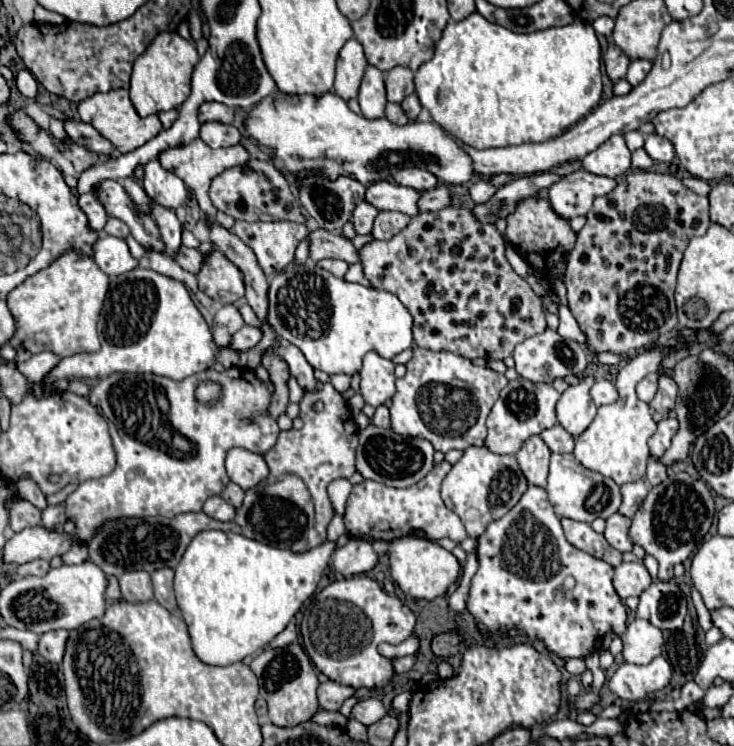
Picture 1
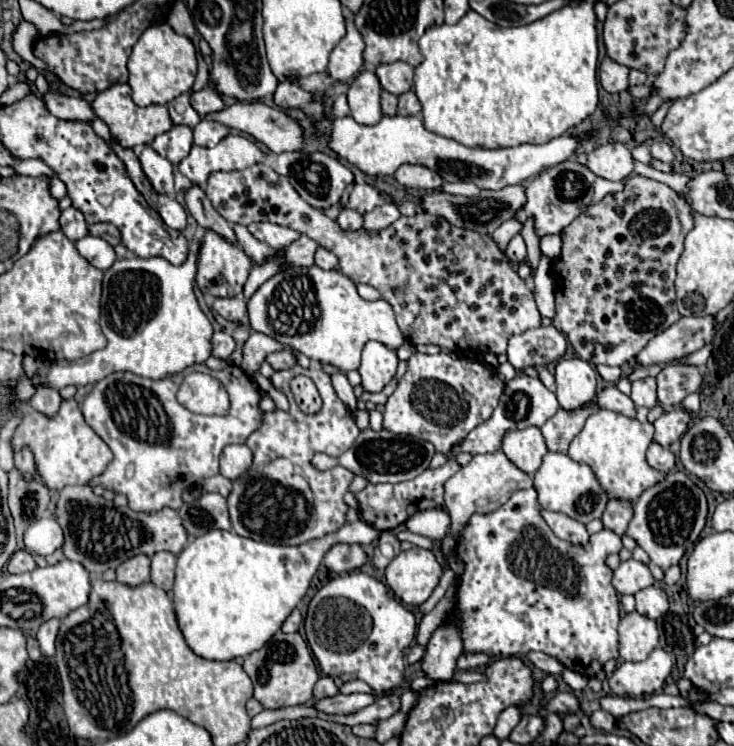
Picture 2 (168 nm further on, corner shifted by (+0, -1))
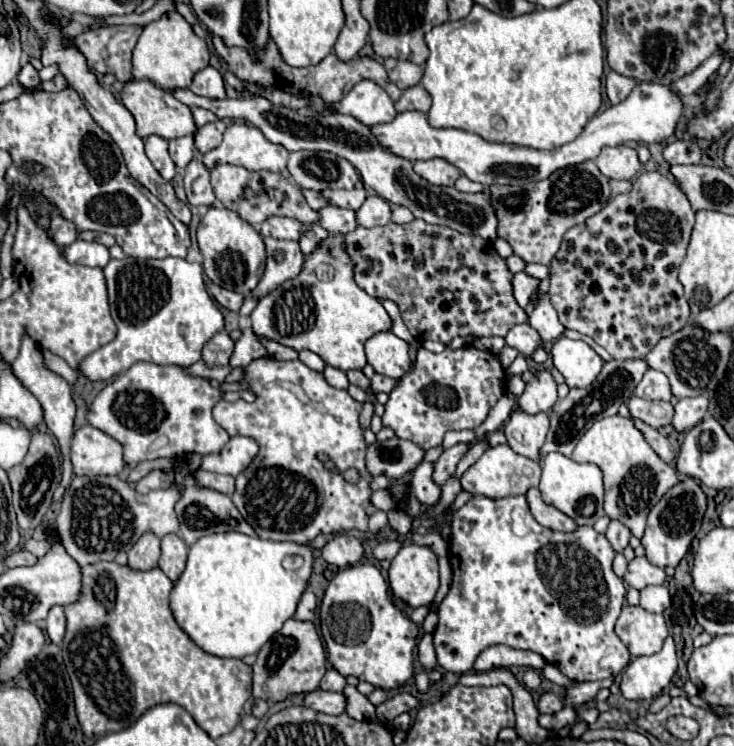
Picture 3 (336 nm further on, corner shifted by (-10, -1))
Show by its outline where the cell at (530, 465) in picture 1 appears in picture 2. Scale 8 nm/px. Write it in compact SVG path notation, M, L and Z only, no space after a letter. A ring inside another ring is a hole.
M536 426L508 430L502 436L502 450L512 464L528 474L534 474L538 470L538 464L542 464L542 456L548 452L546 442L542 440L542 432Z

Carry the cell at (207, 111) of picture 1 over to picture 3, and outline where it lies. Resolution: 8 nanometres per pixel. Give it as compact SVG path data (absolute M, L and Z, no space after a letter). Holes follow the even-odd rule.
M208 66L204 70L200 70L192 84L190 84L190 90L196 94L196 96L204 96L204 98L212 98L212 100L222 100L226 98L226 88L224 88L224 78L222 74Z

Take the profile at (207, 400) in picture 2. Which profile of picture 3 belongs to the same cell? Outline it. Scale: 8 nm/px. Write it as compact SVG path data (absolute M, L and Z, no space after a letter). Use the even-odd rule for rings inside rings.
M258 358L246 368L246 382L250 382L252 392L256 392L256 400L252 404L244 402L242 398L236 402L220 400L212 414L214 420L228 432L228 434L242 434L250 436L258 442L260 452L252 460L252 464L240 472L236 478L236 490L232 494L232 502L244 516L244 520L254 528L254 532L264 540L290 540L298 544L306 544L320 534L330 534L336 530L368 530L368 516L366 506L370 504L370 480L364 466L364 430L360 428L358 416L362 404L356 402L348 390L338 390L326 382L320 372L310 370L300 360L282 362L274 358ZM320 452L328 454L340 470L356 468L360 474L358 484L350 484L344 480L342 474L326 472L322 462L316 458Z

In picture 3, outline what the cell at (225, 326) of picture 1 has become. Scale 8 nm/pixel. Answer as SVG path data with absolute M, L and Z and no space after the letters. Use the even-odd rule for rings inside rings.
M210 284L210 294L214 296L214 300L222 306L222 308L228 308L228 310L232 310L232 312L238 312L240 308L242 308L242 302L244 302L244 298L238 294L238 292L230 292L230 290L226 290L226 288L222 288L222 286L216 286L216 284Z

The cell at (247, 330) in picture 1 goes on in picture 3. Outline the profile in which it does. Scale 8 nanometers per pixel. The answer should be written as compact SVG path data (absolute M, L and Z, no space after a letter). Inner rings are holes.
M218 332L216 336L212 336L204 350L202 350L202 360L208 366L220 366L220 364L228 364L230 356L234 352L234 340L230 338L228 332Z

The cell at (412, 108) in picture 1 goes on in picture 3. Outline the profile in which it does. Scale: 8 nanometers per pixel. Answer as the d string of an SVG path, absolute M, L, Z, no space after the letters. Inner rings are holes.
M412 86L408 90L402 92L402 98L394 104L398 112L406 112L406 110L418 110L418 112L428 112L432 106L432 98L430 94L420 86Z

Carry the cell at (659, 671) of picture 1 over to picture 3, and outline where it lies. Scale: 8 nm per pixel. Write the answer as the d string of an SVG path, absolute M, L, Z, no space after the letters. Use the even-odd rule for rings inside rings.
M668 636L662 650L652 656L640 656L632 660L620 680L622 696L628 700L650 702L670 686L672 676L676 674L678 660L674 650L674 640Z

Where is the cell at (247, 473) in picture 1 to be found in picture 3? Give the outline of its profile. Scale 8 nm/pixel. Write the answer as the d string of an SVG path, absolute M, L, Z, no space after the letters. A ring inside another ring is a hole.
M234 436L218 456L204 456L200 470L212 470L218 474L238 476L256 458L258 444L246 436Z

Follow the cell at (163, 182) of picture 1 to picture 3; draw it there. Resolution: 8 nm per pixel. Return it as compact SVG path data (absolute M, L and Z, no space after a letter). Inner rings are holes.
M148 136L144 144L146 144L146 156L154 164L154 168L160 172L164 180L170 182L176 176L176 164L172 164L172 158L168 154L168 142L160 136Z

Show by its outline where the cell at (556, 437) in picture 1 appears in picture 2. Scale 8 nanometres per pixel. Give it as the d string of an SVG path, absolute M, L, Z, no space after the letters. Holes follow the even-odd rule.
M596 398L590 404L584 404L578 410L562 410L558 408L558 412L546 420L546 424L542 424L542 436L546 440L546 446L550 452L560 452L566 454L568 452L568 444L572 442L572 438L582 430L586 418L596 412L600 406L596 402Z

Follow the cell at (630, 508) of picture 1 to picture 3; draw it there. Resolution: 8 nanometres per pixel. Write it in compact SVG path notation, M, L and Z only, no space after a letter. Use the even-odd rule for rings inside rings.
M610 520L606 538L610 540L610 544L616 552L622 552L628 546L630 536L632 536L632 532L628 532L628 528L624 528L624 524L620 524L620 520Z

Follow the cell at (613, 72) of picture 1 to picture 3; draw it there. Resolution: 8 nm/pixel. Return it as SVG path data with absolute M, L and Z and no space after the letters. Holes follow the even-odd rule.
M610 72L606 76L606 92L612 104L622 102L632 92L634 86L636 86L636 80L632 80L630 76L620 76L618 72Z

